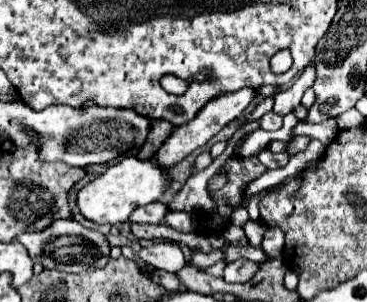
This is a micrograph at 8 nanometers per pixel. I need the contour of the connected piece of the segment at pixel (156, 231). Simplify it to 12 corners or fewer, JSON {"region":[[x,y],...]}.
{"region":[[131,223],[137,239],[173,239],[183,241],[179,233],[167,225]]}

